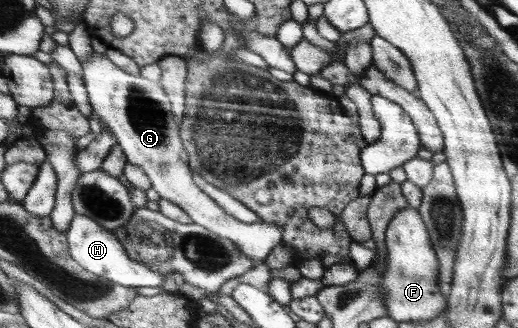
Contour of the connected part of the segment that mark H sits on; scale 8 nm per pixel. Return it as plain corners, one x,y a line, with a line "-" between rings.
75,214
70,226
65,231
65,235
68,238
72,258
81,267
96,276
101,276
114,284
125,287
157,287
166,280
147,264
130,257
123,243
117,239
117,235
89,216

